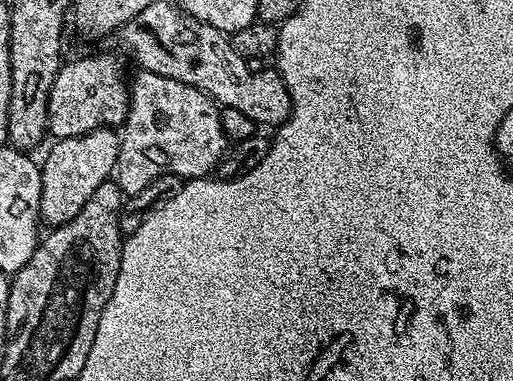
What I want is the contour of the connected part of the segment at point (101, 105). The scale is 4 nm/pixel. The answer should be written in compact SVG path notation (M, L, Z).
M93 54L89 58L75 58L72 62L64 61L60 65L59 71L55 74L53 80L53 88L49 88L49 108L47 109L47 134L52 139L60 138L80 138L82 134L88 134L94 130L102 130L104 128L119 128L122 127L127 120L127 110L131 107L131 92L129 89L128 79L123 79L123 66L111 54Z

